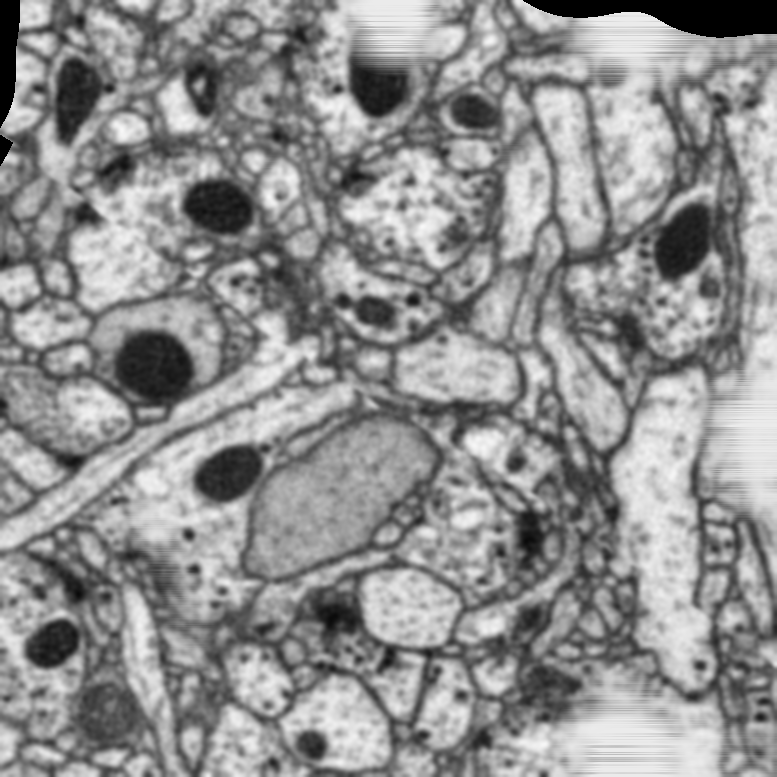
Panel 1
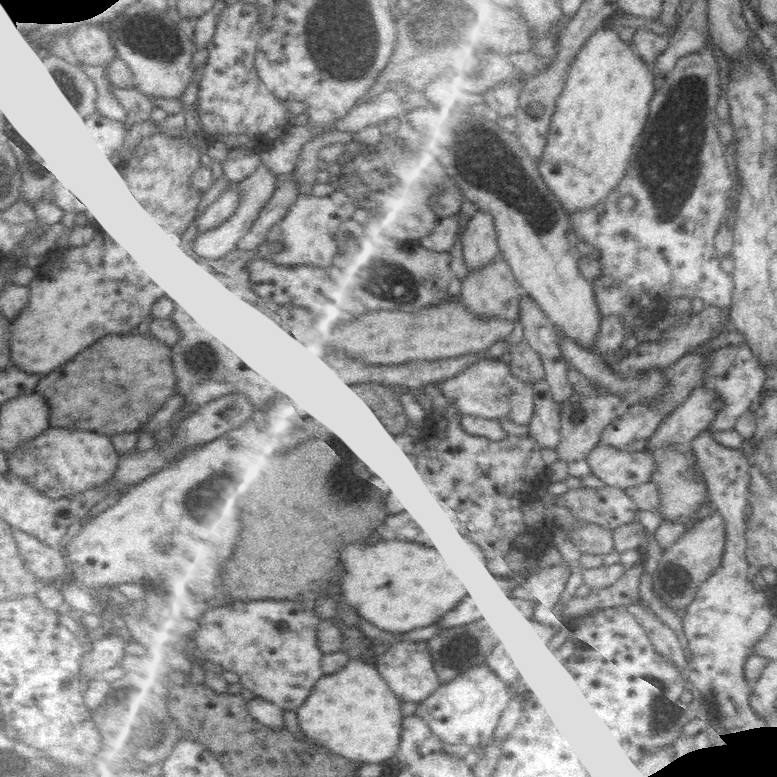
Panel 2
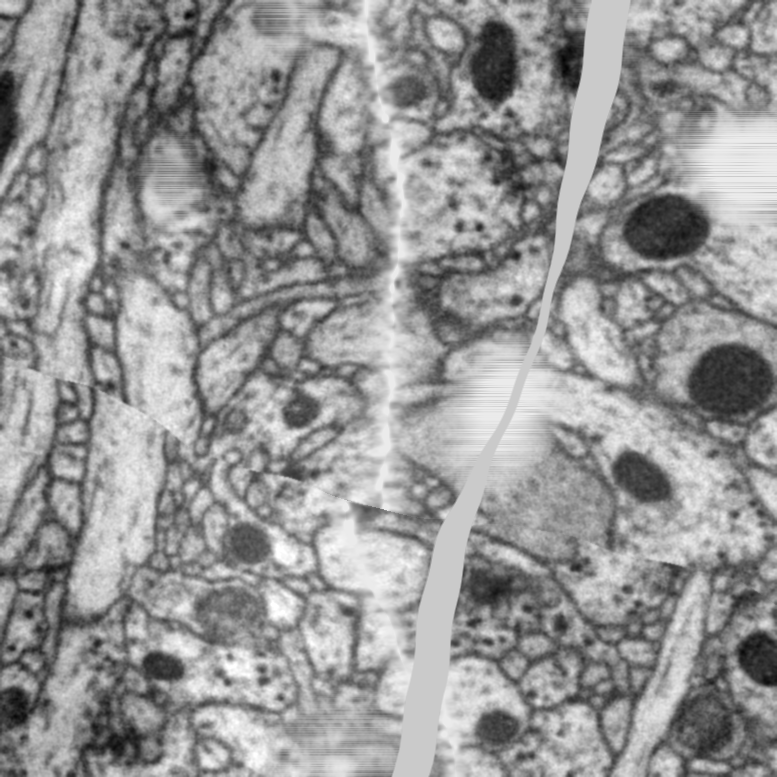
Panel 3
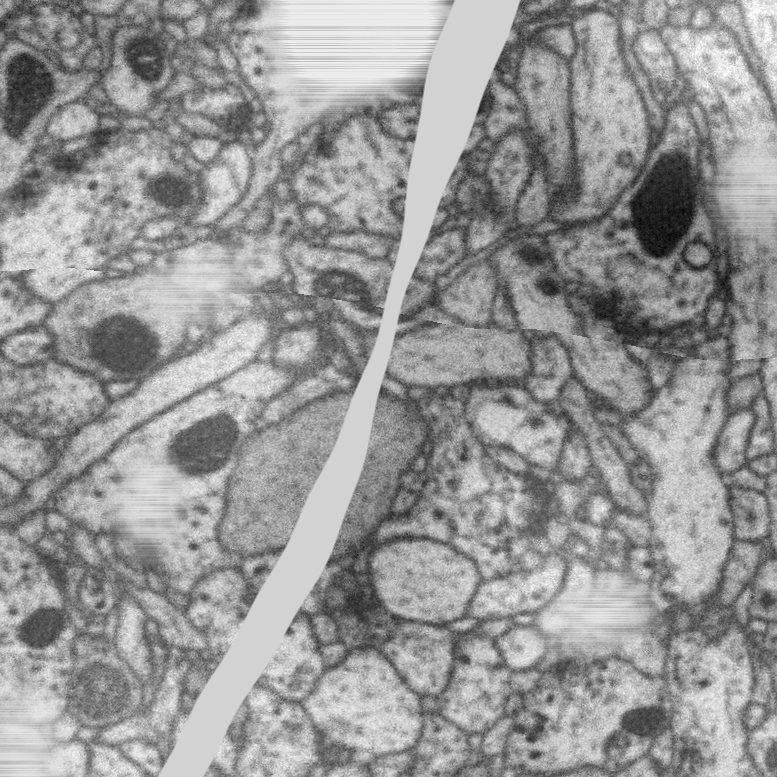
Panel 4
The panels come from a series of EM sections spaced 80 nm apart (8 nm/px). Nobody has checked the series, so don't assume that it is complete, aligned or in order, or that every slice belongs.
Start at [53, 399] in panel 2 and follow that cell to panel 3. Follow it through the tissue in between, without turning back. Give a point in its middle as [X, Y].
[724, 365]

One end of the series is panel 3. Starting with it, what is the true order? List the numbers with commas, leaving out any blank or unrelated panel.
3, 1, 4, 2

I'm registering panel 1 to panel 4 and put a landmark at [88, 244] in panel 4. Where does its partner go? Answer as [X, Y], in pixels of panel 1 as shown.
[156, 270]

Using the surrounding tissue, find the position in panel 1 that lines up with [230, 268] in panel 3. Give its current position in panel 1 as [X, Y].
[621, 324]

